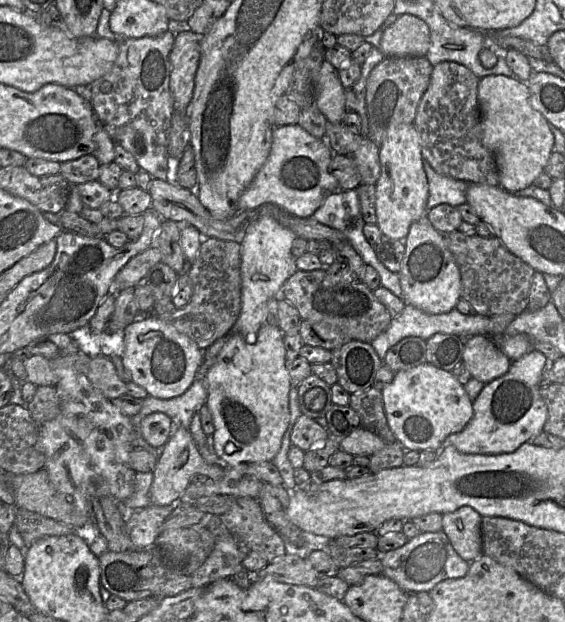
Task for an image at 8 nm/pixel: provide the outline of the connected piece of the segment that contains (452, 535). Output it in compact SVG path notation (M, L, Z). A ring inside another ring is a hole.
M462 506L442 516L442 530L465 561L472 562L484 554L481 522L482 516L470 506Z

